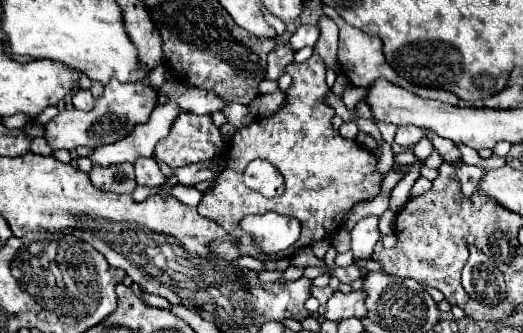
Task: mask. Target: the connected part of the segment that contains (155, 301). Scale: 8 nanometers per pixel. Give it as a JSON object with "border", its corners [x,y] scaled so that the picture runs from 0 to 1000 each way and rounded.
{"border":[[[260,850],[250,856],[250,868],[285,919],[325,931],[327,913],[315,895],[273,877]]]}

